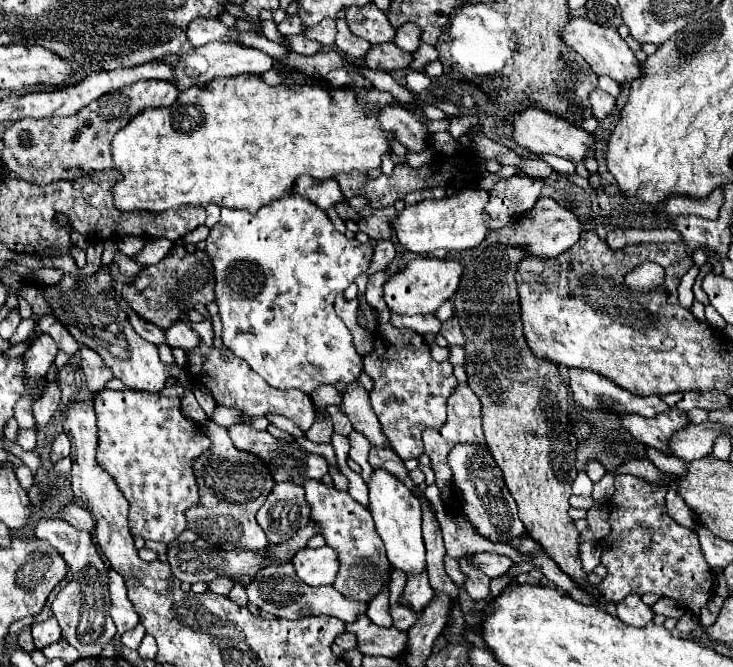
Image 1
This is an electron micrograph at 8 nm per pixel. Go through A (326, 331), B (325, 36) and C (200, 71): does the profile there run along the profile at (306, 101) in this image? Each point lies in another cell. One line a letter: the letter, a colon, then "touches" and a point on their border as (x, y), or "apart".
A: touches (259, 208)
B: apart
C: touches (218, 77)

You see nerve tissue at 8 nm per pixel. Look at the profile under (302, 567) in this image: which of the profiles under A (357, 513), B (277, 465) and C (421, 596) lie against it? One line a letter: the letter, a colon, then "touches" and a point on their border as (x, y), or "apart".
A: touches (338, 560)
B: apart
C: apart

